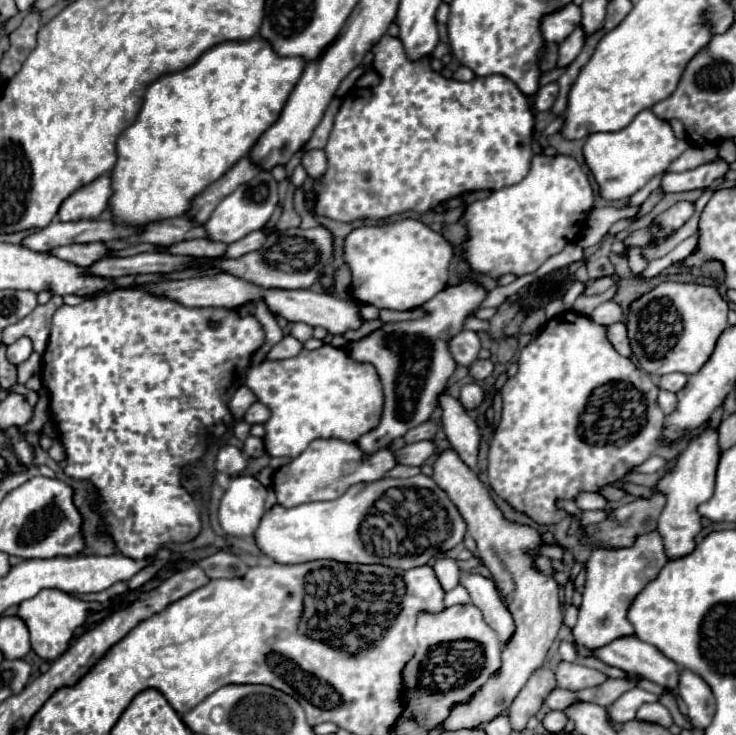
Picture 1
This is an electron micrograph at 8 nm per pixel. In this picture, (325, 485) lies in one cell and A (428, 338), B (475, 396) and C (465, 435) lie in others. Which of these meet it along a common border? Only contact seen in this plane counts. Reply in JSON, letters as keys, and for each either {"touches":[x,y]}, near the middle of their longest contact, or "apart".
{"A":{"touches":[370,452]},"B":"apart","C":"apart"}

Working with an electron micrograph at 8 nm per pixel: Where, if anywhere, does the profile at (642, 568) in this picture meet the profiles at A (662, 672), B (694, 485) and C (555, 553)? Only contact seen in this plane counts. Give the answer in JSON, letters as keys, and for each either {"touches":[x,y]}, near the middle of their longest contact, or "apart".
{"A":{"touches":[612,641]},"B":{"touches":[662,544]},"C":"apart"}

